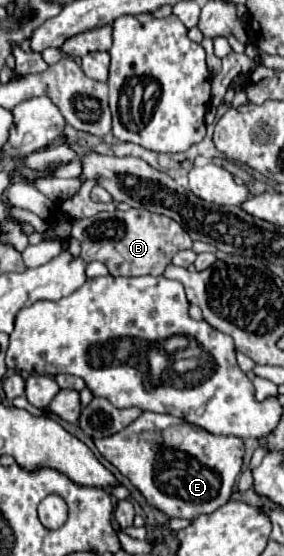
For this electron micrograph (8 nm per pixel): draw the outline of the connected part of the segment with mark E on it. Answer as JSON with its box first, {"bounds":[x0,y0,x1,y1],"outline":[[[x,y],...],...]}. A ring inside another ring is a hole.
{"bounds":[94,413,244,519],"outline":[[[142,413],[132,425],[122,429],[120,433],[104,439],[94,439],[100,455],[110,461],[142,495],[144,499],[170,519],[194,519],[204,513],[212,513],[218,507],[226,505],[234,491],[234,481],[242,467],[244,457],[244,443],[242,439],[228,435],[212,435],[202,427],[188,425],[184,419],[174,415],[160,415],[160,413]]]}

